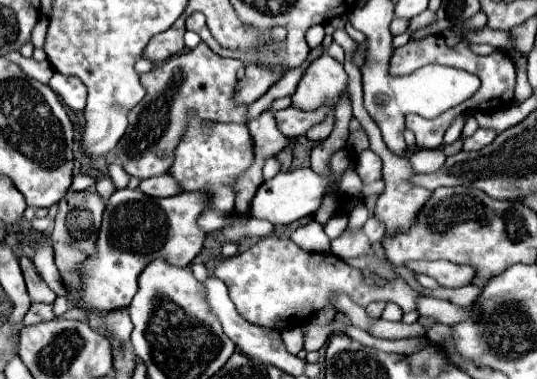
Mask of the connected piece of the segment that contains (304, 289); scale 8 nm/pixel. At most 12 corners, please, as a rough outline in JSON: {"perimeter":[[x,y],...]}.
{"perimeter":[[264,237],[220,259],[246,321],[278,331],[336,309],[394,301],[406,313],[426,295],[402,277],[384,287],[336,255]]}

